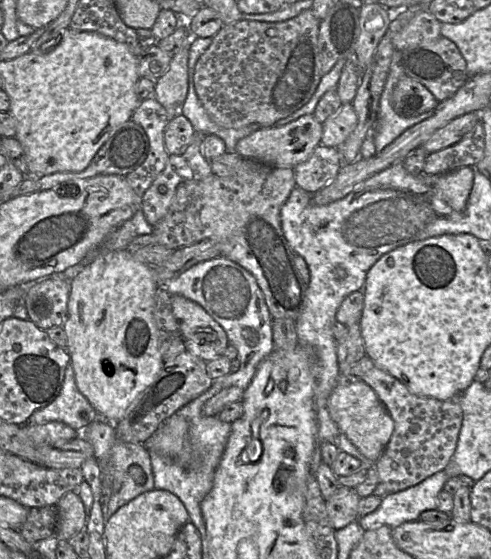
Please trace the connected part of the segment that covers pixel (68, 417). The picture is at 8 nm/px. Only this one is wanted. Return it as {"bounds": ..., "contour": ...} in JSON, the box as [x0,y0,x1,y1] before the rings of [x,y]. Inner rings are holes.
{"bounds":[23,362,96,430],"contour":[[[69,362],[58,395],[48,405],[33,412],[23,425],[59,421],[77,430],[95,420],[96,414],[96,410],[78,390],[73,367]]]}

